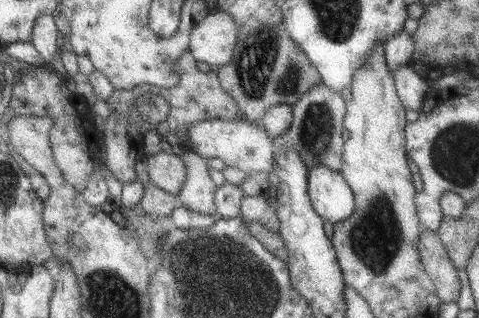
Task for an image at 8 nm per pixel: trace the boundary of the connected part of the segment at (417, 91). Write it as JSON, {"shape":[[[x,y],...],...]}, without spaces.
{"shape":[[[407,65],[397,68],[392,76],[400,103],[404,108],[419,111],[422,102],[427,100],[430,92],[428,80],[415,74]]]}

